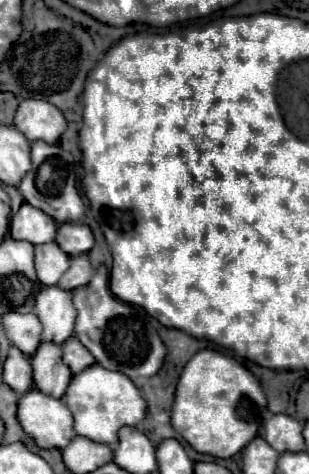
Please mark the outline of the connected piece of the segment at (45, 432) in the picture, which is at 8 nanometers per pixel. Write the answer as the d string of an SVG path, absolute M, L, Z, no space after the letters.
M30 389L18 399L16 417L30 439L42 449L62 449L74 439L72 413L54 397Z

